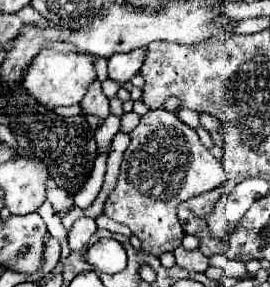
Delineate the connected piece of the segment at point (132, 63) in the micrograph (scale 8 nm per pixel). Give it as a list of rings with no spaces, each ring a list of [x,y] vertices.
[[[131,50],[127,54],[113,54],[109,58],[109,78],[123,84],[131,80],[135,74],[139,74],[139,68],[143,66],[145,50]]]

